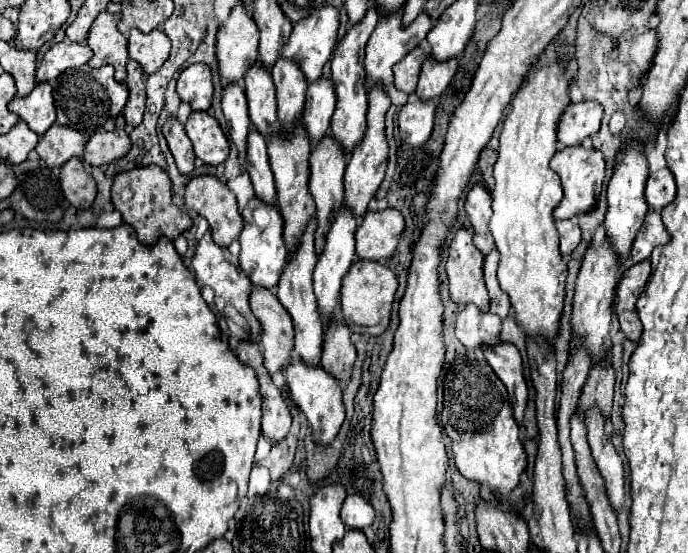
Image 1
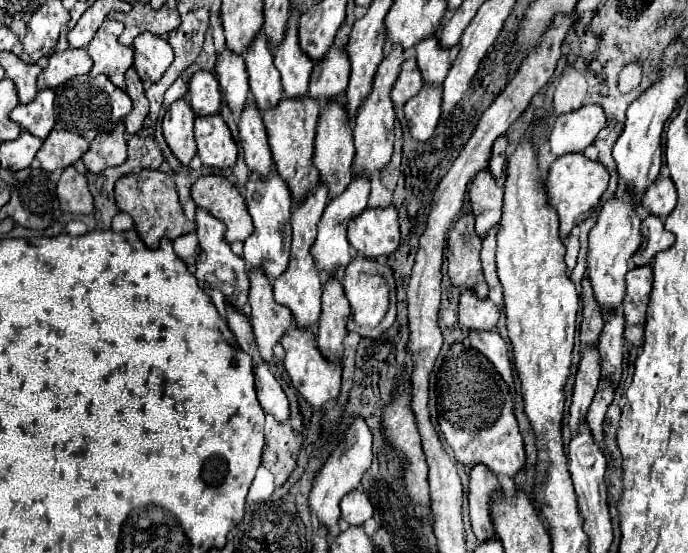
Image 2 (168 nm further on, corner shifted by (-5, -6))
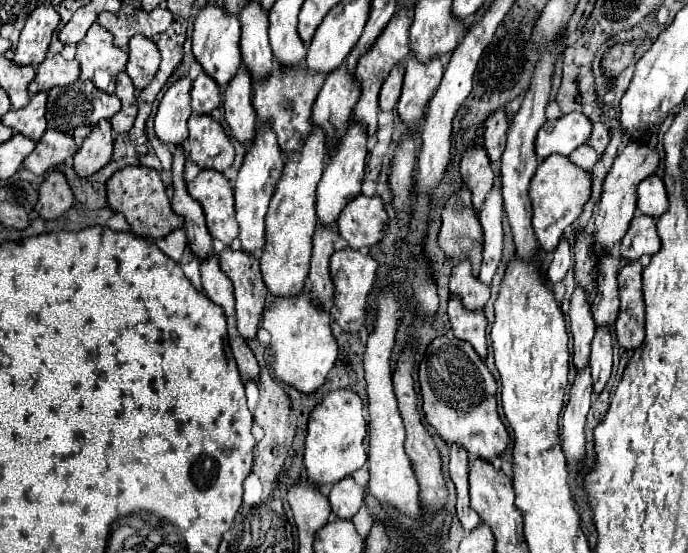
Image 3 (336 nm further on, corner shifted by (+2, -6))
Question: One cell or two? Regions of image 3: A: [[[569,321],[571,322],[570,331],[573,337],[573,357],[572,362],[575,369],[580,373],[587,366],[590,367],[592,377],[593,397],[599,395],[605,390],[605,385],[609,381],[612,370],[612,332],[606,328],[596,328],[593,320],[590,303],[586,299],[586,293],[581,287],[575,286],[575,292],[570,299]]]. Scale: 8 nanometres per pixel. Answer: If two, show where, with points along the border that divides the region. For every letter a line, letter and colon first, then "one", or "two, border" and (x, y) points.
A: two, border (596, 328), (591, 341), (589, 365)

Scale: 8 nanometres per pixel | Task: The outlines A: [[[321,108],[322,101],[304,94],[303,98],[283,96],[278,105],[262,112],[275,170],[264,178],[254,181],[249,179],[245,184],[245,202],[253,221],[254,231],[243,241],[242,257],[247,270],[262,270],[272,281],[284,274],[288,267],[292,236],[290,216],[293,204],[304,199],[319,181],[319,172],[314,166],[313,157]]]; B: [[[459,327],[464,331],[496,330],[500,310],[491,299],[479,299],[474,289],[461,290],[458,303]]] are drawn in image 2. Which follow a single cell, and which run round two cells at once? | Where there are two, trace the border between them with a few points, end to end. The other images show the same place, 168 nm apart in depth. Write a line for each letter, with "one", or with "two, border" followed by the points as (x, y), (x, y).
A: two, border (274, 171), (281, 176), (294, 202)
B: one

